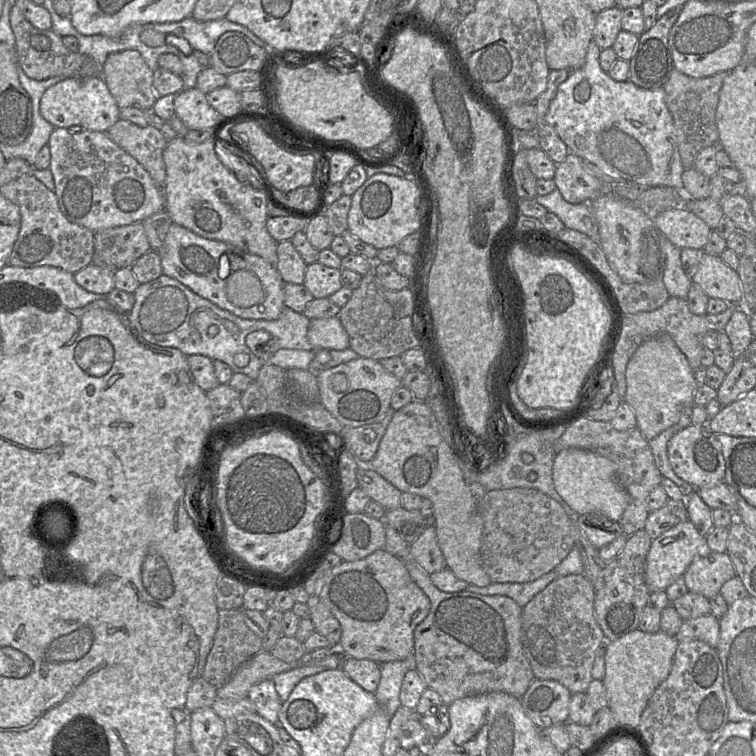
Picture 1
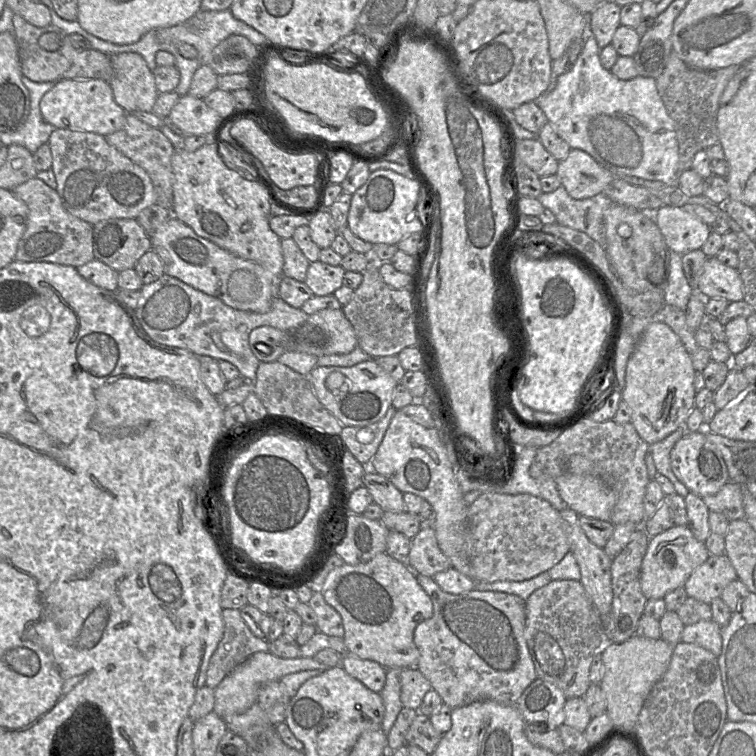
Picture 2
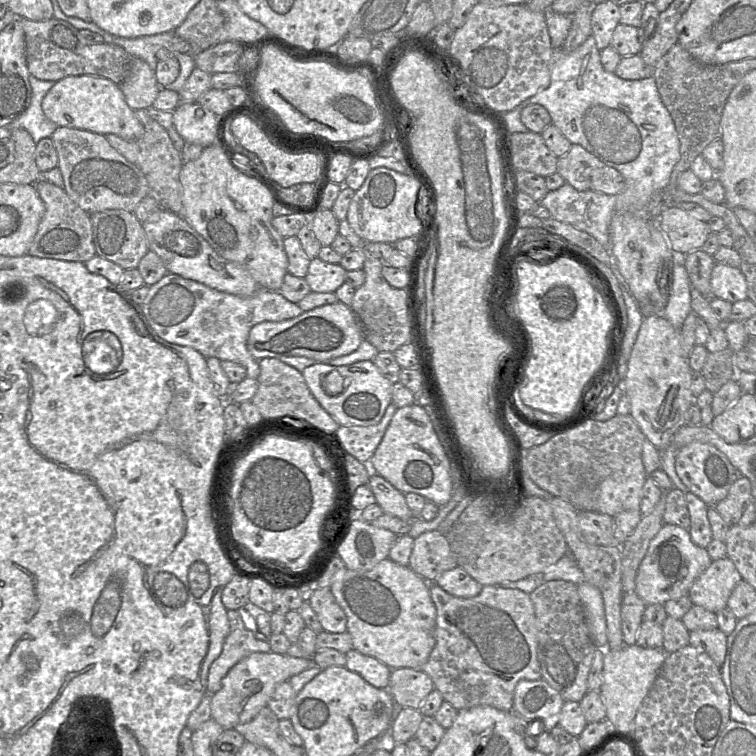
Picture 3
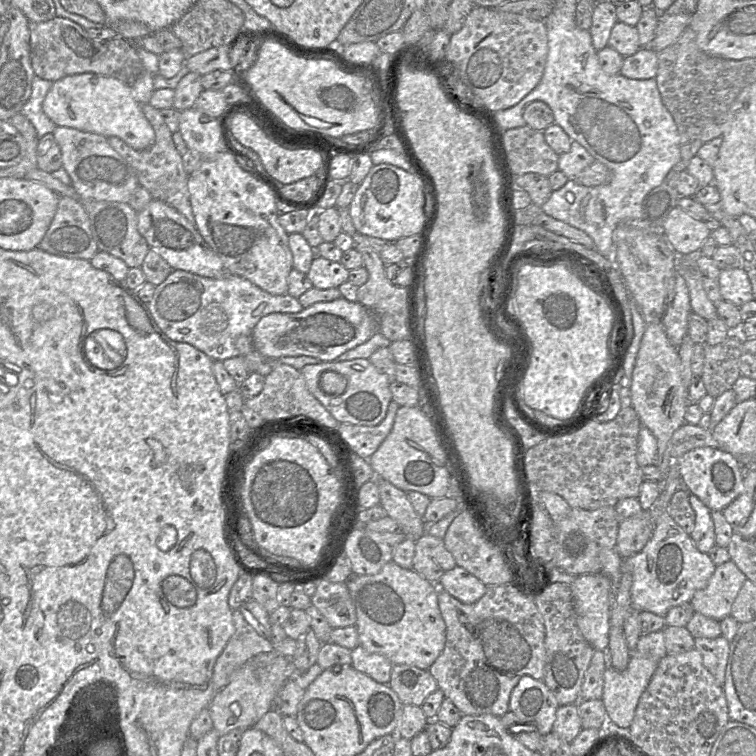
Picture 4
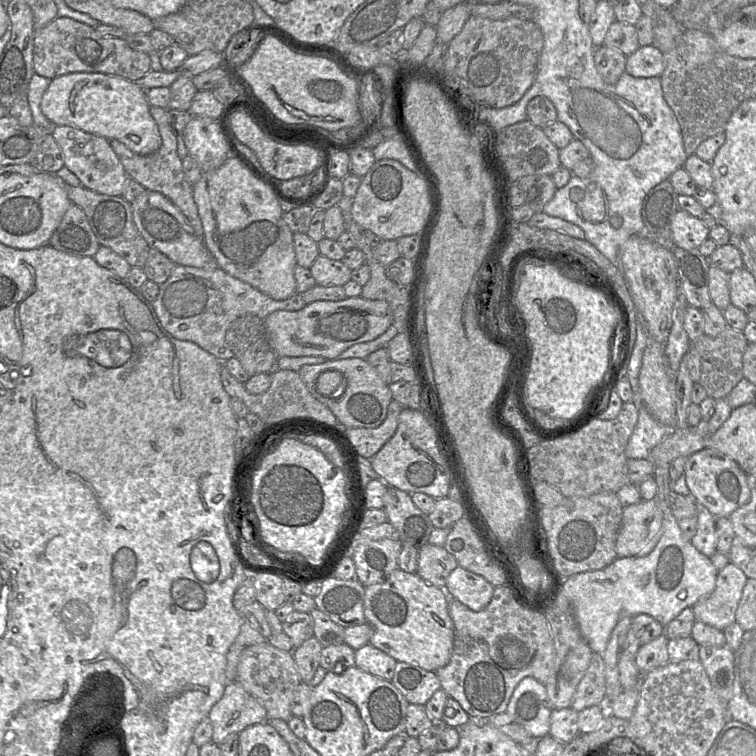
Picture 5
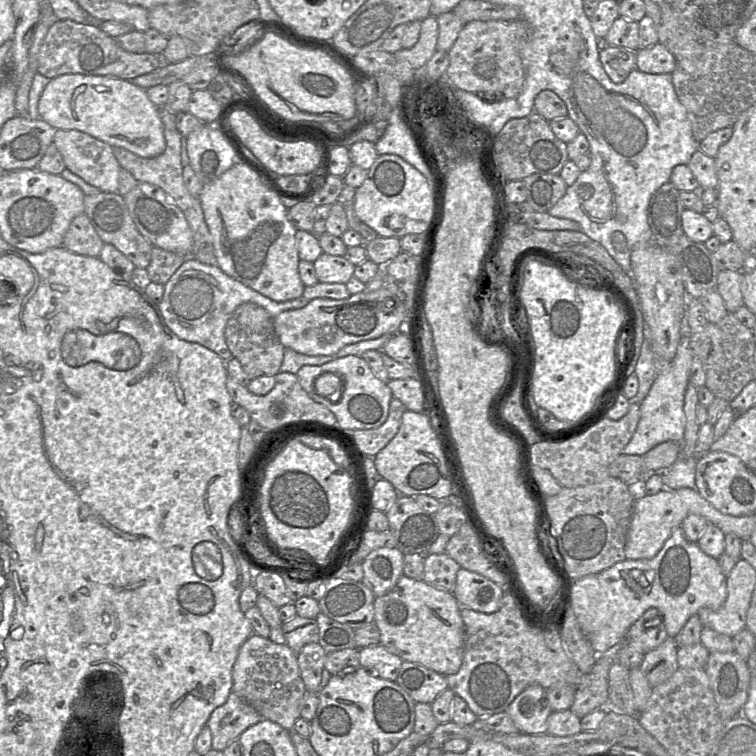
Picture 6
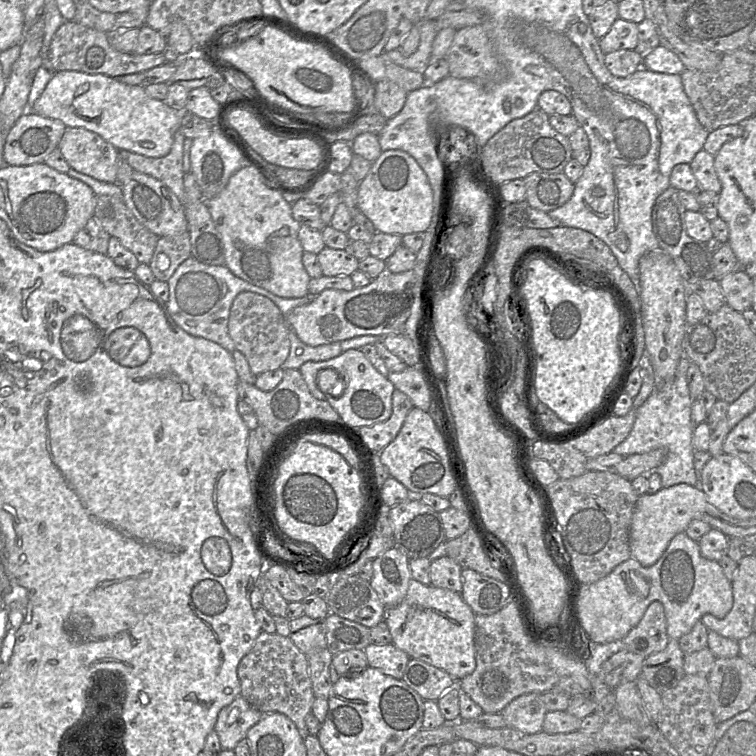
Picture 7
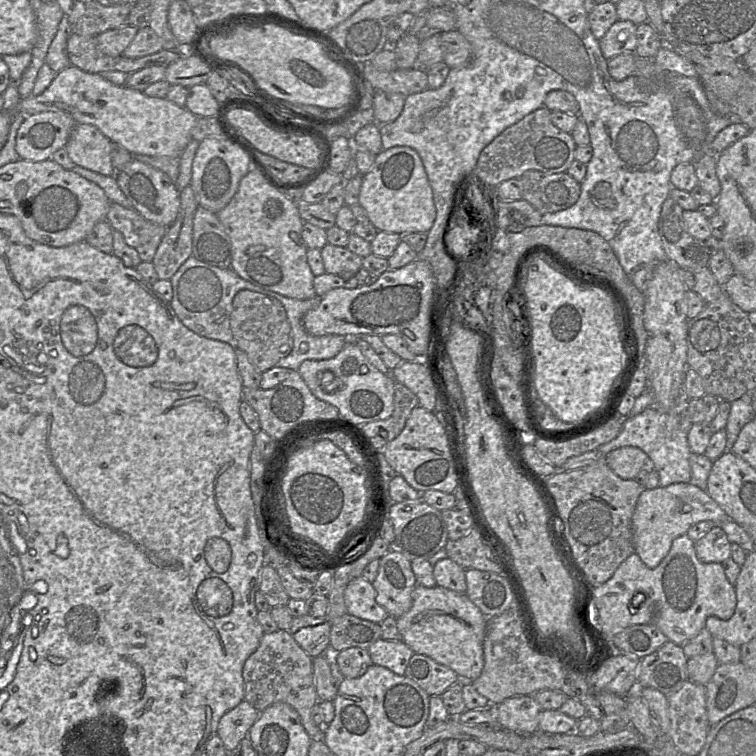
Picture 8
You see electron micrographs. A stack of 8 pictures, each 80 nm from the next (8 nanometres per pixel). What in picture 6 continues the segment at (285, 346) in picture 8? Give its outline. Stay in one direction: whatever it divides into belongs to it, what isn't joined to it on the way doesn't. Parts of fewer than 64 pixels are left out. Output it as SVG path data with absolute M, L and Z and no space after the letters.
M243 303L234 310L226 323L225 340L228 348L250 380L264 375L275 376L280 372L285 347L275 333L273 318L261 306Z

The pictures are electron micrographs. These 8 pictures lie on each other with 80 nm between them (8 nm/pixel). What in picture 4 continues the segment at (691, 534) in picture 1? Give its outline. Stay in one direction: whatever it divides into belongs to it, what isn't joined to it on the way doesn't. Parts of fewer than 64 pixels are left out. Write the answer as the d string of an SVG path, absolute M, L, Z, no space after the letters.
M666 511L657 519L653 535L642 551L623 558L621 574L625 571L633 574L633 610L648 611L665 617L671 608L691 602L695 592L707 586L715 568L709 555L696 548L690 535Z

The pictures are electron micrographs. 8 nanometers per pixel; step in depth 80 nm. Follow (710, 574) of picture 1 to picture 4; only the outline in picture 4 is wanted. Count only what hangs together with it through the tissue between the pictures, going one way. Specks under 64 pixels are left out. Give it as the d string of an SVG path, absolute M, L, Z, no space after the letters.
M731 560L716 566L707 586L693 595L694 611L720 622L730 615L732 604L746 579Z

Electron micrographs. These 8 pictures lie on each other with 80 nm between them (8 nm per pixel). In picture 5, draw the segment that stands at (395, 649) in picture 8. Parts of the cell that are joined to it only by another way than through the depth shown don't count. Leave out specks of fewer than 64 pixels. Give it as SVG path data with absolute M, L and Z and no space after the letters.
M370 644L355 651L355 666L383 680L391 682L396 665L394 658Z

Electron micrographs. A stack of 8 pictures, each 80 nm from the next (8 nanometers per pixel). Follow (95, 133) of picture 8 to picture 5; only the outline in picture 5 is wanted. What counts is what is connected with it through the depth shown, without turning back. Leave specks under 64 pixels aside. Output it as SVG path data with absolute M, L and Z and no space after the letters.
M70 126L54 127L52 136L63 153L64 166L81 181L83 187L103 195L122 195L128 175L109 140Z

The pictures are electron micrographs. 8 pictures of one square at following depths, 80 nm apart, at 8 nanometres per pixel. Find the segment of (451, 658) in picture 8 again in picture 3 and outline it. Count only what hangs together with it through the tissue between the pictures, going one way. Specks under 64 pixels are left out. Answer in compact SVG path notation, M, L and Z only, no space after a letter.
M386 558L366 571L346 569L338 572L330 586L336 602L347 618L347 632L352 637L353 649L384 663L390 669L421 669L435 646L434 628L437 611L429 592L429 582L417 575L409 566Z

